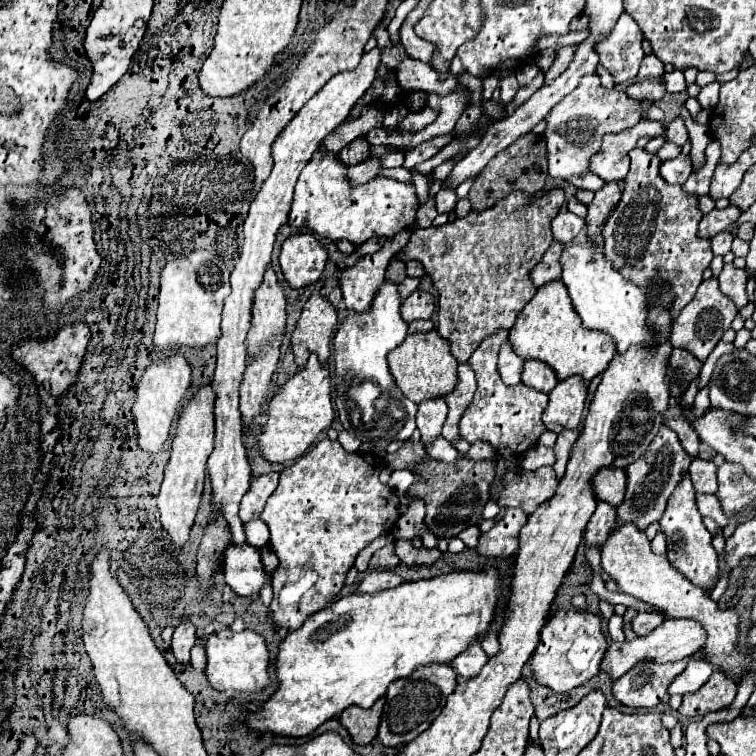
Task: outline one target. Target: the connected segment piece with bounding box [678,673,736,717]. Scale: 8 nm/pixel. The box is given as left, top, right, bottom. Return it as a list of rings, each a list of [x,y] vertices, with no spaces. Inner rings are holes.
[[[712,673],[698,693],[690,693],[684,697],[682,705],[678,707],[678,713],[686,717],[704,717],[706,713],[730,707],[734,697],[734,681],[726,681],[726,677],[722,677],[720,673]]]

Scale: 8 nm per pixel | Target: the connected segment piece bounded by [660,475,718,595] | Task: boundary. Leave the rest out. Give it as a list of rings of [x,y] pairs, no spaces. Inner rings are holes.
[[[690,475],[682,477],[682,481],[678,483],[678,489],[672,493],[666,513],[660,521],[660,531],[666,535],[666,547],[668,547],[666,557],[670,565],[676,571],[680,571],[690,583],[704,589],[706,595],[710,595],[712,585],[716,583],[716,575],[718,575],[718,555],[712,547],[712,535],[706,531],[702,523],[702,515],[696,509],[694,487],[690,481]]]

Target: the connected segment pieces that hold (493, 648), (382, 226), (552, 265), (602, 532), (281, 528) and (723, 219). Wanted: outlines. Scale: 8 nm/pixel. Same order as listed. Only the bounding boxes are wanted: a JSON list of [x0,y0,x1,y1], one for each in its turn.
[[482,631,498,657],[288,151,418,245],[530,241,562,287],[584,503,614,547],[260,437,398,629],[698,205,740,239]]

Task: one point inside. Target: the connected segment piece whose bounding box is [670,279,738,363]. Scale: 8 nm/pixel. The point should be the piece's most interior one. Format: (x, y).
(700, 326)

